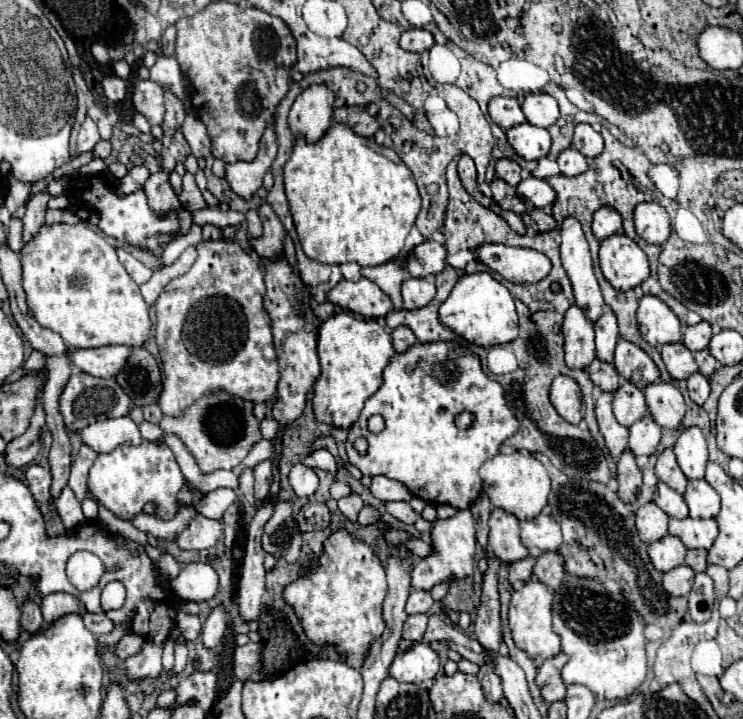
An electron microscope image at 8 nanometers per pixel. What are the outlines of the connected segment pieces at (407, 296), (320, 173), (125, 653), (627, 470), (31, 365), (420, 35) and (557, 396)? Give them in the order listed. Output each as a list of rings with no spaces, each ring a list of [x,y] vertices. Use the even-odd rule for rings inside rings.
[[[407,278],[401,288],[403,304],[407,310],[427,306],[435,296],[435,284],[431,278]]]
[[[331,124],[331,128],[325,132],[325,136],[319,140],[319,142],[313,142],[313,144],[307,144],[303,138],[299,138],[294,144],[293,152],[289,162],[285,164],[283,168],[283,178],[285,178],[285,194],[287,200],[289,200],[289,208],[291,208],[291,216],[293,216],[293,222],[295,222],[295,230],[297,230],[297,236],[301,240],[301,246],[303,246],[303,252],[313,258],[313,260],[319,260],[323,264],[345,264],[345,262],[357,262],[359,266],[379,266],[379,264],[385,264],[389,260],[393,260],[405,246],[405,238],[409,236],[409,230],[411,226],[415,224],[415,218],[417,218],[417,212],[421,208],[421,197],[413,180],[413,174],[411,170],[401,162],[401,158],[389,150],[389,148],[383,148],[379,144],[375,144],[373,138],[361,138],[357,136],[349,126],[345,124]]]
[[[125,634],[125,636],[117,642],[117,646],[115,646],[115,654],[117,654],[121,660],[125,660],[125,658],[137,654],[137,652],[141,650],[141,646],[143,646],[143,638],[141,638],[141,636]]]
[[[625,450],[623,456],[617,462],[617,482],[619,482],[619,498],[623,502],[633,502],[637,498],[637,492],[641,488],[641,470],[635,464],[635,456]]]
[[[33,350],[33,354],[23,364],[25,370],[41,370],[43,366],[45,366],[45,356],[41,352],[37,352],[37,350]]]
[[[411,28],[411,30],[403,32],[401,40],[399,40],[399,46],[403,50],[409,50],[409,52],[425,52],[433,44],[435,44],[435,40],[433,40],[431,32],[421,30],[421,28]]]
[[[557,376],[551,384],[549,400],[557,414],[567,420],[569,424],[579,424],[583,420],[583,406],[581,406],[581,390],[577,382],[569,376]]]

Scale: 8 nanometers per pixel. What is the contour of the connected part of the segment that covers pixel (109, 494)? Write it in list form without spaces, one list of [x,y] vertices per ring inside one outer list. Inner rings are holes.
[[[143,440],[141,446],[119,444],[109,454],[99,454],[97,462],[89,470],[89,490],[97,500],[123,520],[131,520],[135,514],[143,512],[147,502],[155,502],[157,518],[169,520],[177,514],[177,492],[183,488],[183,474],[169,446],[159,446]]]

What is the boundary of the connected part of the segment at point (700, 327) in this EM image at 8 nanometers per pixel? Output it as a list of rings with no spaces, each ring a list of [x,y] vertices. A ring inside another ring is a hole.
[[[699,322],[695,326],[685,326],[683,328],[683,344],[691,352],[705,350],[709,346],[709,340],[711,340],[711,326],[707,322]]]

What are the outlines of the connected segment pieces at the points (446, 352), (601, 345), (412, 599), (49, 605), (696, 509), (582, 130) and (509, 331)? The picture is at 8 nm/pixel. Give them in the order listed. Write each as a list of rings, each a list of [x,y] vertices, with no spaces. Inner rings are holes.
[[[433,342],[433,344],[415,344],[405,354],[395,354],[391,364],[383,370],[381,388],[367,398],[359,420],[351,426],[349,438],[345,442],[347,456],[353,466],[357,466],[365,476],[383,474],[387,478],[403,482],[409,492],[425,502],[433,504],[449,504],[455,508],[469,508],[473,500],[481,494],[481,478],[479,468],[485,460],[499,452],[503,440],[513,436],[519,430],[519,422],[513,412],[507,408],[503,388],[499,382],[491,380],[483,374],[479,356],[469,352],[455,342]],[[459,412],[473,412],[477,416],[475,424],[467,430],[459,430],[455,426],[455,416]],[[373,414],[381,414],[385,418],[385,430],[379,434],[371,434],[367,430],[367,418]],[[357,438],[367,440],[367,452],[359,454],[353,446]]]
[[[607,308],[605,314],[595,322],[595,356],[601,362],[613,364],[613,352],[617,344],[617,318],[615,314]]]
[[[413,590],[411,596],[407,598],[405,612],[407,612],[407,614],[423,614],[423,612],[427,612],[431,606],[433,606],[433,598],[431,598],[429,592]]]
[[[63,592],[45,596],[43,602],[41,602],[41,612],[43,612],[43,620],[49,622],[49,624],[53,624],[63,614],[71,614],[71,612],[85,614],[83,604],[79,602],[79,598],[75,598],[71,594],[63,594]]]
[[[689,480],[683,498],[687,500],[691,518],[715,518],[719,514],[719,494],[707,480]]]
[[[577,124],[573,132],[573,148],[587,158],[595,158],[603,152],[603,138],[589,124]]]
[[[489,272],[463,274],[453,286],[449,298],[439,308],[439,320],[457,336],[471,344],[489,348],[517,338],[517,312],[509,290],[497,282]]]

